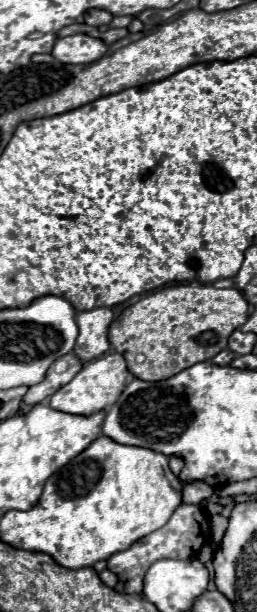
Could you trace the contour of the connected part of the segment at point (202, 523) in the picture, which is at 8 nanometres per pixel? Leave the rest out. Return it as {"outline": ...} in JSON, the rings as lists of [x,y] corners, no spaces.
{"outline":[[[182,504],[172,518],[160,528],[154,530],[152,534],[140,538],[138,542],[134,542],[128,550],[118,552],[114,556],[108,558],[108,570],[112,570],[114,574],[118,574],[118,578],[122,582],[126,582],[126,592],[128,594],[140,594],[142,592],[142,578],[146,574],[146,570],[160,558],[190,558],[196,556],[202,548],[202,544],[210,538],[210,524],[208,524],[208,514],[192,504]]]}

